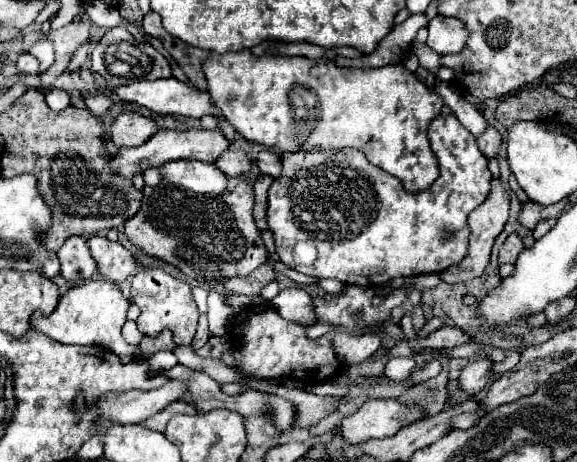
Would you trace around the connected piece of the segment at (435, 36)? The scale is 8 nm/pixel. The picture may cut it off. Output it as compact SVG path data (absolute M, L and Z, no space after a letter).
M434 16L428 24L428 40L426 44L438 54L456 54L466 44L468 30L456 18Z

